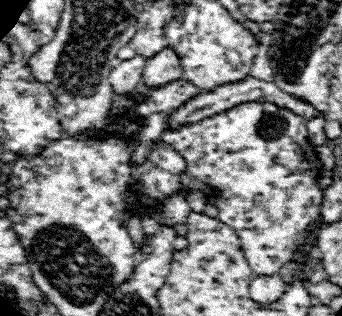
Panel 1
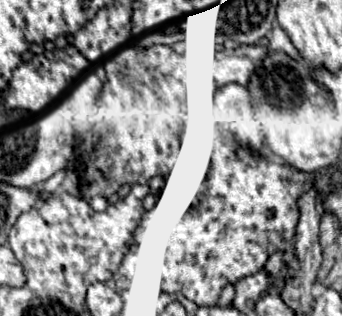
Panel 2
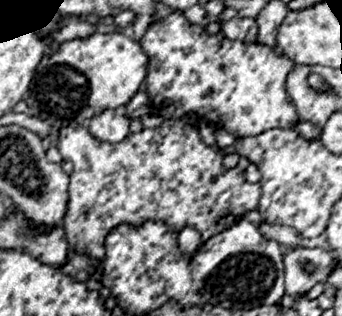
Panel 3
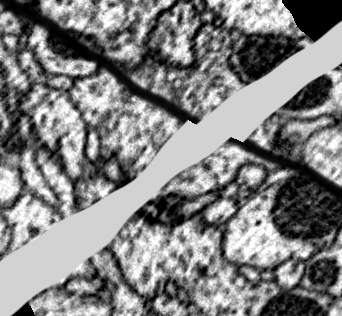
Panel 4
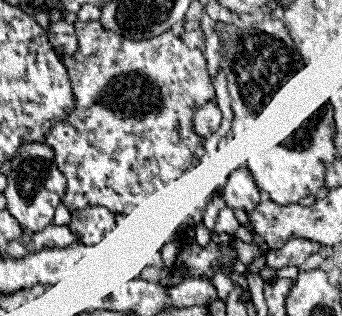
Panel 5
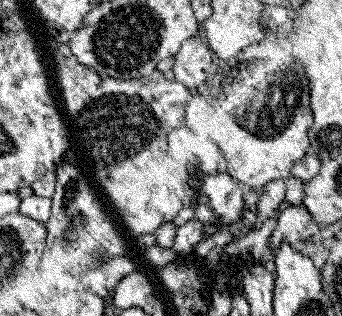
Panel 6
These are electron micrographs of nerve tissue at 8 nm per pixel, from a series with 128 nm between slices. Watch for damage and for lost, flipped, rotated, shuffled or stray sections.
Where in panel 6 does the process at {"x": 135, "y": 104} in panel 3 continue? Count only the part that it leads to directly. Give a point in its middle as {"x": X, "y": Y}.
{"x": 227, "y": 195}

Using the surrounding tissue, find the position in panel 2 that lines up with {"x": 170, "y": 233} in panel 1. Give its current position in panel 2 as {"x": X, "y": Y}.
{"x": 94, "y": 183}

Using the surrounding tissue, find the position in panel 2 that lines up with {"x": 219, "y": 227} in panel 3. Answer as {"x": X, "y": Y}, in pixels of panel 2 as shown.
{"x": 71, "y": 151}

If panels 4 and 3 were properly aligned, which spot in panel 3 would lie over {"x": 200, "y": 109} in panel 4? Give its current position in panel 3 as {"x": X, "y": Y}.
{"x": 114, "y": 196}

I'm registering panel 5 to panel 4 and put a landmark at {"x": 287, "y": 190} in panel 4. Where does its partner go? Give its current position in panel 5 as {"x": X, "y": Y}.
{"x": 243, "y": 85}

